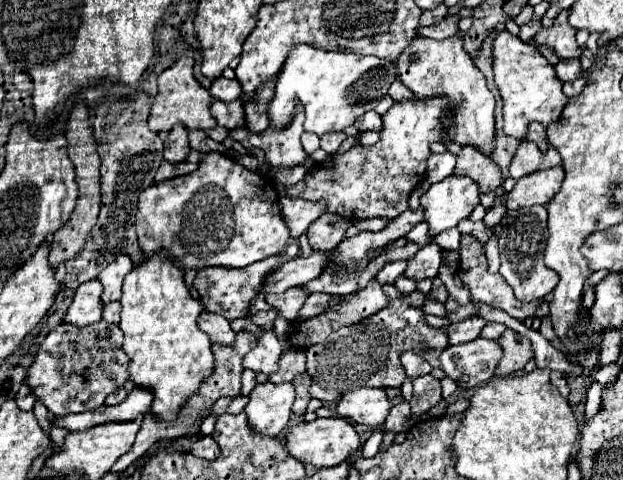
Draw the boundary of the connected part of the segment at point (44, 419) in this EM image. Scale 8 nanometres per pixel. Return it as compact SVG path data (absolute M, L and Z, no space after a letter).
M38 399L35 402L33 412L35 417L39 423L39 425L43 428L43 430L49 434L51 430L51 423L48 419L48 409L39 401Z

